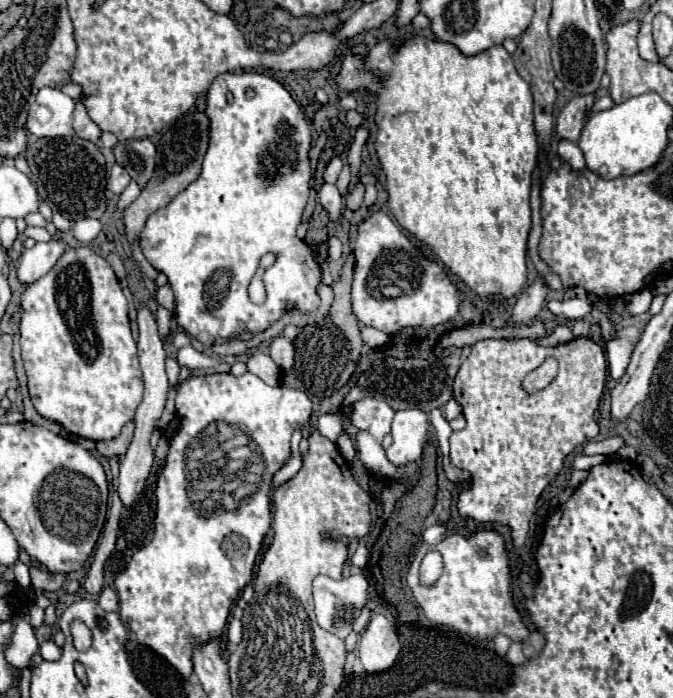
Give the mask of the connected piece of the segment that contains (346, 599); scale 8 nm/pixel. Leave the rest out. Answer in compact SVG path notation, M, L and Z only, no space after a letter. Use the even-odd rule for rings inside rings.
M351 573L345 579L329 579L325 575L315 577L313 581L313 597L315 597L315 617L317 623L345 639L351 633L353 621L359 617L365 601L367 601L369 583L363 573ZM347 607L347 619L345 619Z

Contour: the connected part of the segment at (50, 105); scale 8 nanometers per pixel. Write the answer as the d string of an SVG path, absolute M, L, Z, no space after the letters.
M43 87L27 115L27 131L37 137L65 137L73 131L75 101L59 89Z

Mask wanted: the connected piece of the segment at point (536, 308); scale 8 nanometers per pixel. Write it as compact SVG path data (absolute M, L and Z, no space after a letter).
M537 277L517 299L515 307L513 307L513 313L511 313L511 319L507 321L507 325L521 325L521 323L531 323L537 313L541 311L541 307L545 305L547 301L547 293L549 293L549 287L547 283L543 281L543 277Z

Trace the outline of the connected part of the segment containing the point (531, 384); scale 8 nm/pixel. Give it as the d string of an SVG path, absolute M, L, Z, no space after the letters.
M547 357L537 369L531 371L531 375L525 377L523 387L525 387L525 391L533 393L537 389L547 387L555 379L555 375L557 375L557 361L553 357Z

